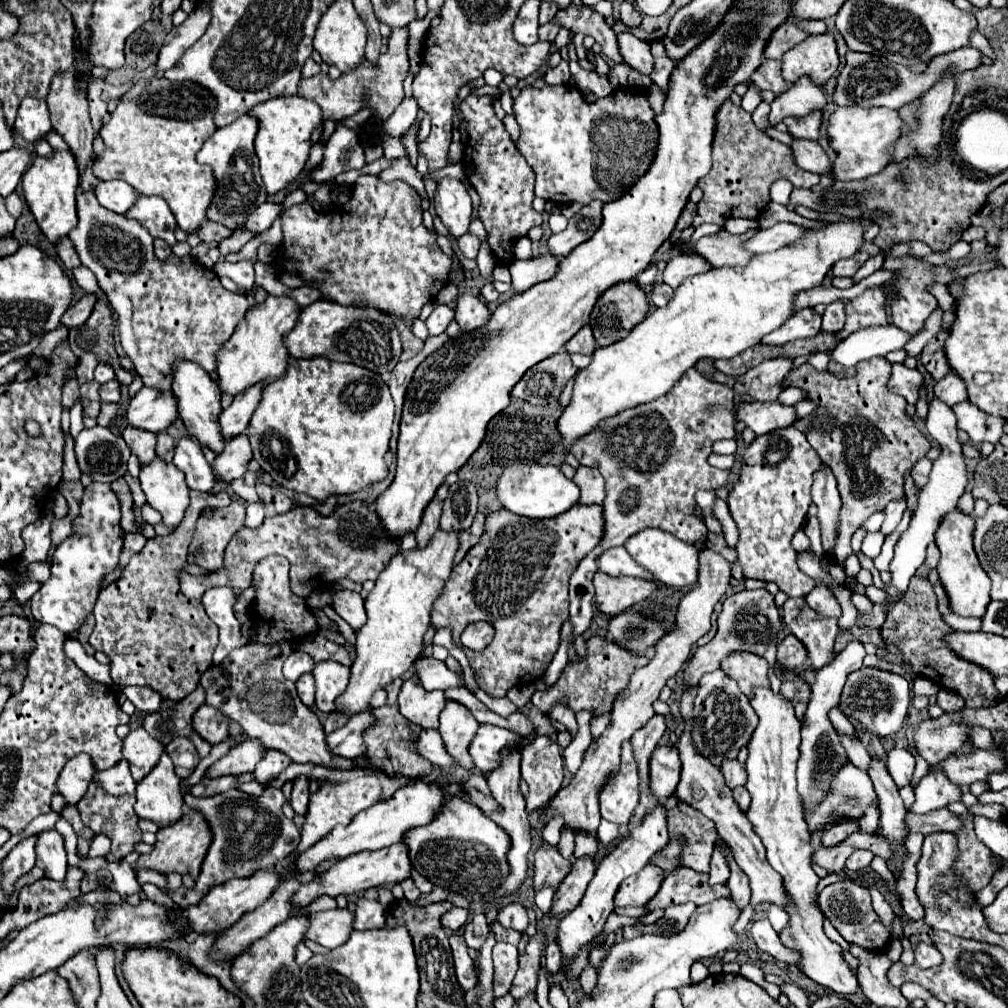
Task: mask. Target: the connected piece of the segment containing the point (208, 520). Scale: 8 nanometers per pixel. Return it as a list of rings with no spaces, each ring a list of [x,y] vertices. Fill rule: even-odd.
[[[233,500],[225,508],[217,508],[215,512],[203,510],[195,534],[188,549],[188,555],[195,553],[195,564],[201,568],[217,568],[223,566],[223,552],[233,534],[245,522],[245,504],[243,500]]]

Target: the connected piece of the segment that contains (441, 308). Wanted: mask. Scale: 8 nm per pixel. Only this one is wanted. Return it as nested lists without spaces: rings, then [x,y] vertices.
[[[437,304],[435,310],[431,312],[431,316],[425,320],[427,324],[427,330],[429,330],[429,336],[437,336],[441,332],[445,332],[445,328],[449,326],[449,322],[453,320],[455,312],[453,308],[445,306],[445,304]]]

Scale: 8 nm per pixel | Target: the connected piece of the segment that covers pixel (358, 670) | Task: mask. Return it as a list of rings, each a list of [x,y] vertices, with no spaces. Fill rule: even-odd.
[[[439,530],[427,548],[397,552],[375,580],[375,588],[365,600],[367,622],[357,630],[355,662],[345,694],[337,700],[339,710],[357,714],[369,708],[375,690],[385,688],[391,680],[407,672],[423,648],[423,634],[429,628],[433,602],[441,596],[443,586],[453,570],[453,556],[459,546],[459,532]]]

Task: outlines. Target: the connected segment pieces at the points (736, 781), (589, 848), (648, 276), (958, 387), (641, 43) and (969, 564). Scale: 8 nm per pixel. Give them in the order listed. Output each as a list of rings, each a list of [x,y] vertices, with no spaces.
[[[727,760],[727,762],[723,762],[721,774],[723,774],[725,784],[727,784],[731,790],[737,788],[737,786],[745,786],[745,782],[747,782],[747,772],[745,772],[745,768],[739,764],[739,760]]]
[[[581,830],[575,832],[575,858],[581,858],[581,856],[589,856],[589,854],[597,854],[597,840],[589,834],[583,834]]]
[[[651,264],[647,270],[643,270],[641,274],[639,274],[639,278],[637,278],[637,284],[641,286],[641,288],[645,288],[645,286],[653,286],[655,284],[655,276],[658,274],[658,268],[656,265]]]
[[[949,372],[941,382],[937,382],[937,386],[935,386],[935,396],[937,396],[939,400],[943,400],[947,406],[953,408],[955,404],[967,400],[965,382],[963,382],[955,372]]]
[[[625,32],[625,34],[619,34],[619,50],[621,50],[621,56],[625,58],[625,62],[645,74],[645,76],[651,76],[653,72],[653,56],[649,52],[649,44],[645,40],[639,40],[635,38],[633,34]]]
[[[959,510],[949,512],[937,534],[935,534],[935,542],[941,550],[941,558],[937,564],[937,572],[939,572],[939,582],[949,598],[949,608],[953,614],[957,616],[975,616],[975,618],[983,618],[985,610],[991,602],[989,590],[991,590],[991,580],[987,578],[985,570],[981,568],[975,550],[973,550],[973,528],[975,528],[975,518],[967,516]]]

